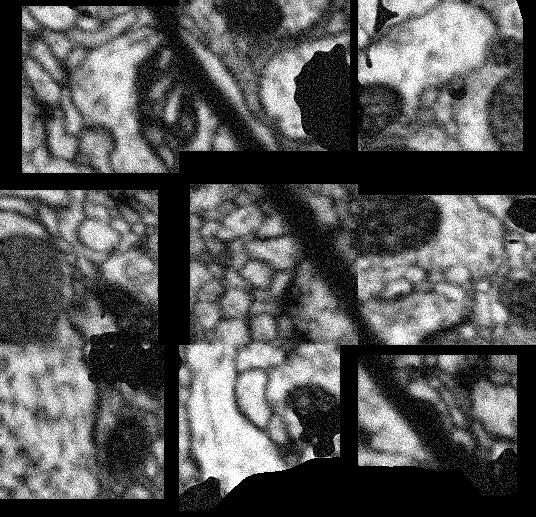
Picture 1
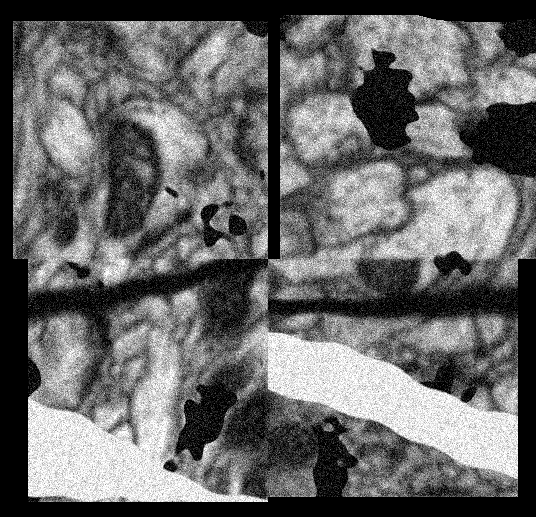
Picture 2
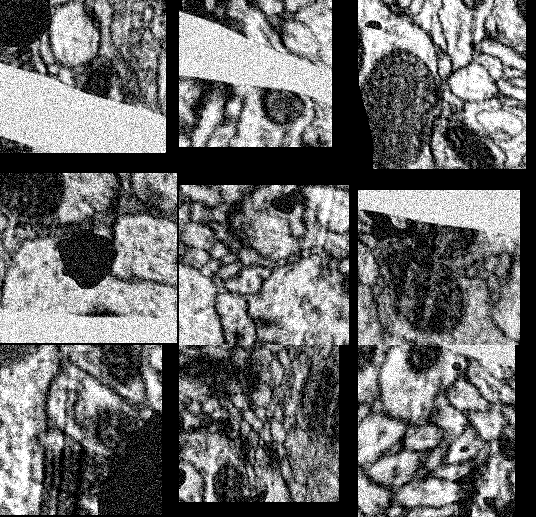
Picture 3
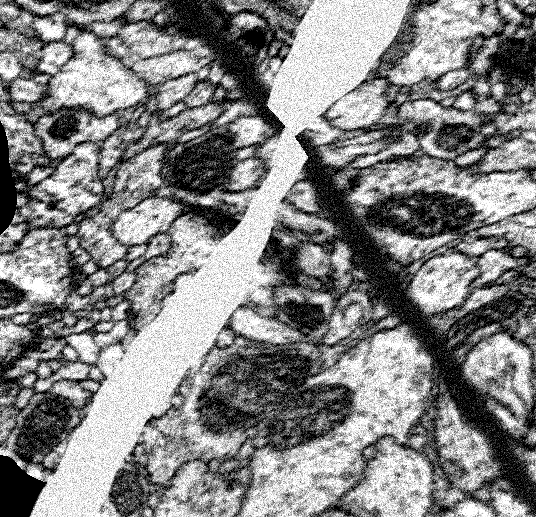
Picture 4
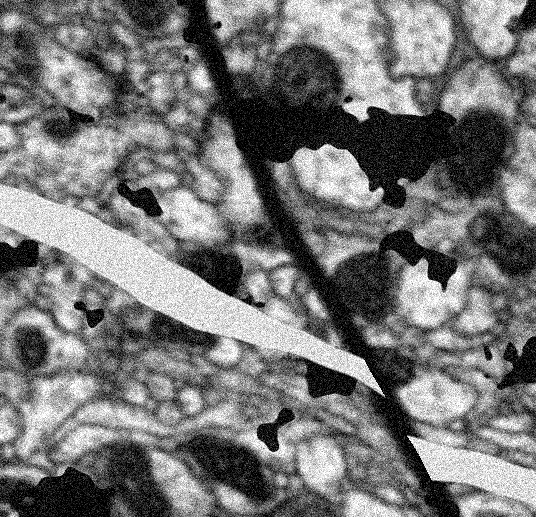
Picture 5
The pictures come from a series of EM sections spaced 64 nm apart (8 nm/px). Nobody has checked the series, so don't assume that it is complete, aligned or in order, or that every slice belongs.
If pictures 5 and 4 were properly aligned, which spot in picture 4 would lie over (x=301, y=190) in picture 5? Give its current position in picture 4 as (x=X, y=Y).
(x=359, y=342)

